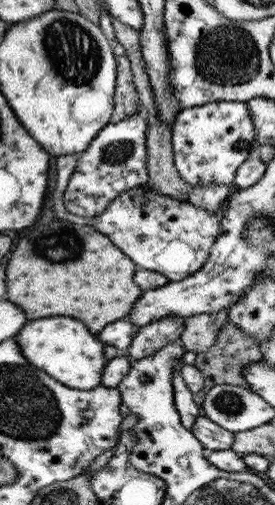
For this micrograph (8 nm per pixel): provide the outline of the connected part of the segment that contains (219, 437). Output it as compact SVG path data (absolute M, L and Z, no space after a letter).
M199 415L192 425L191 432L200 440L207 453L231 449L233 447L234 434L204 415Z

